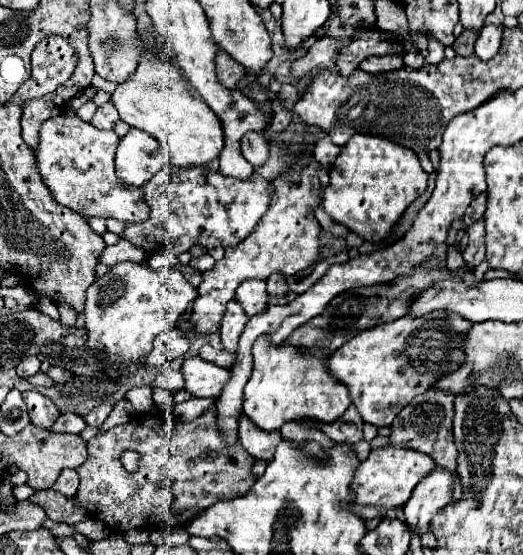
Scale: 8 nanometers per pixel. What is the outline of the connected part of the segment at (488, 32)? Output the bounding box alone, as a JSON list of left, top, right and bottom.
[475,26,503,60]

